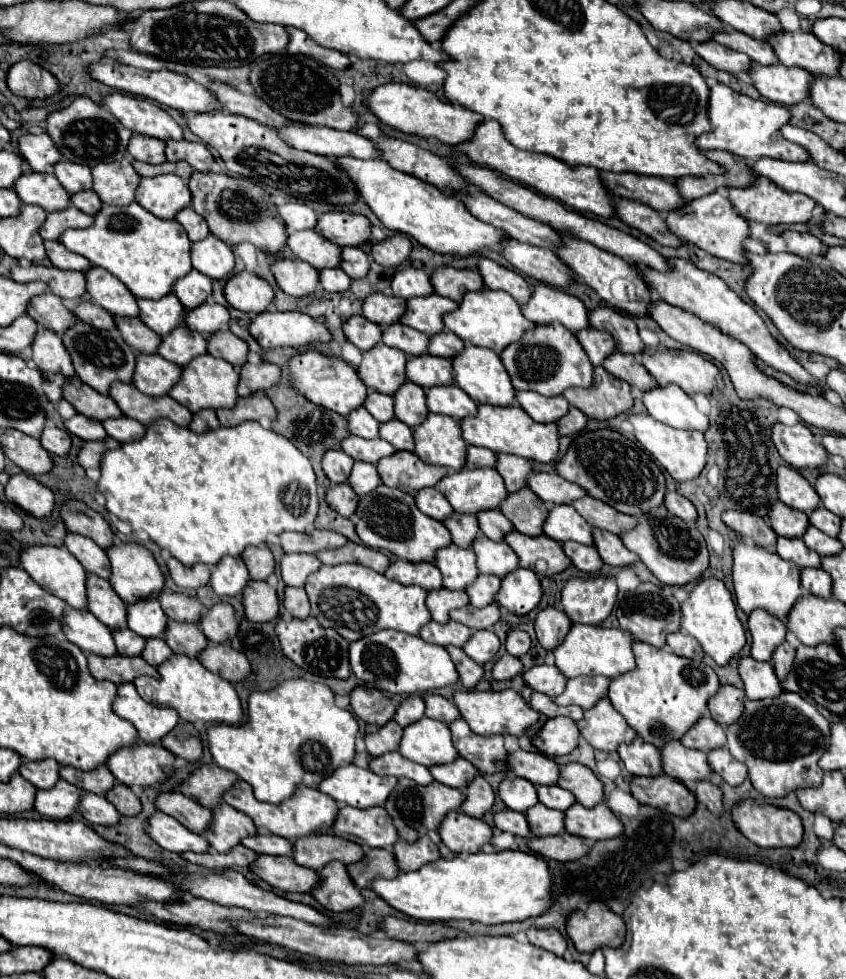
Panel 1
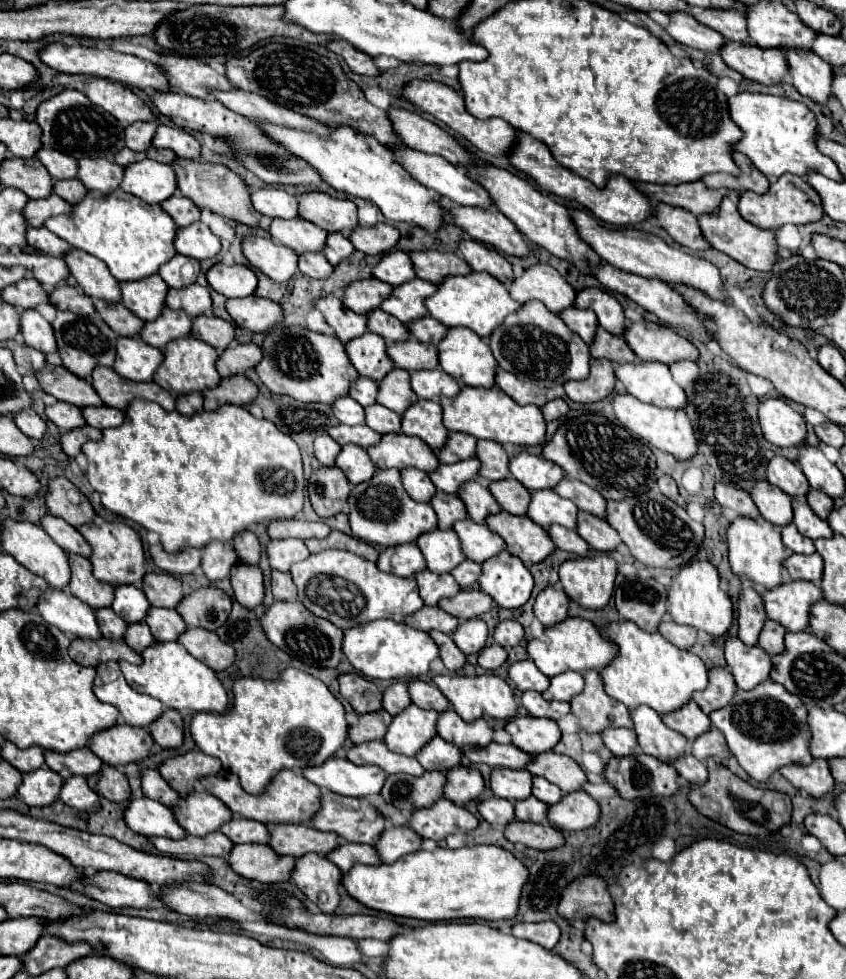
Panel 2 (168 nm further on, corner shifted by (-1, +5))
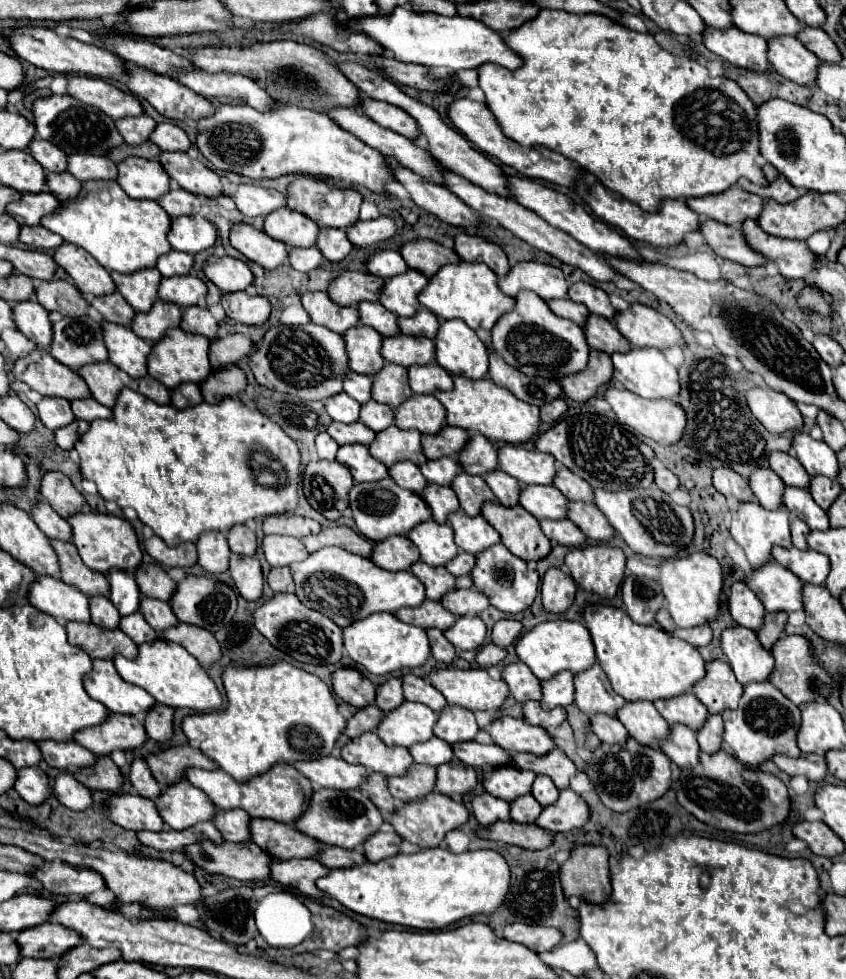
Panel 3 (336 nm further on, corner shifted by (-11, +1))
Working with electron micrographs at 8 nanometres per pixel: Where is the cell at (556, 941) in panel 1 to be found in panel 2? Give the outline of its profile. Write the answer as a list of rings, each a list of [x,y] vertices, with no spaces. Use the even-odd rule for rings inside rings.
[[[553,921],[537,923],[537,925],[515,923],[513,925],[513,935],[519,937],[519,939],[527,939],[527,941],[539,943],[545,949],[553,949],[559,943],[559,927]]]

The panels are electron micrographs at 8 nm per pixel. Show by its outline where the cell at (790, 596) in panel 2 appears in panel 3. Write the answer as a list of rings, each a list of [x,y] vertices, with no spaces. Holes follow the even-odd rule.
[[[773,559],[753,569],[745,577],[745,583],[753,593],[757,593],[757,597],[761,599],[769,613],[803,609],[801,603],[803,583],[789,569],[783,569]]]

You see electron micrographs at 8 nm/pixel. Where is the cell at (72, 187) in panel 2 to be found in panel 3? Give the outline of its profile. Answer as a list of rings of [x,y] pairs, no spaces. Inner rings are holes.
[[[67,171],[47,173],[45,181],[47,181],[47,191],[51,195],[55,195],[59,201],[69,201],[73,195],[77,195],[81,191],[81,183],[75,181],[75,177],[71,177],[71,173],[67,173]]]

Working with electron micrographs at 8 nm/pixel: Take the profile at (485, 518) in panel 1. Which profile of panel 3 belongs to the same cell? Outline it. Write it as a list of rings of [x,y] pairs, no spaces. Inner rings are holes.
[[[459,473],[455,481],[451,481],[451,489],[459,497],[459,505],[467,515],[479,515],[479,507],[485,501],[497,501],[491,489],[487,489],[487,483],[483,477]]]

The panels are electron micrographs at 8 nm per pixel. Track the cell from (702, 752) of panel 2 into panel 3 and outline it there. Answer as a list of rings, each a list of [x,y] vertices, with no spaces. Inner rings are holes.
[[[709,715],[701,729],[695,731],[697,743],[705,753],[717,753],[723,743],[723,721],[721,715]]]

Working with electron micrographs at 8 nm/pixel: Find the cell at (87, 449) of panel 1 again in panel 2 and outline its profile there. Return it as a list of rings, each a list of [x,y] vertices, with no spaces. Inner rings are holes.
[[[89,425],[81,427],[81,429],[73,429],[73,431],[67,431],[63,437],[61,437],[61,447],[67,455],[75,457],[81,453],[81,447],[87,443],[87,441],[101,441],[101,431],[99,429],[93,429]]]

